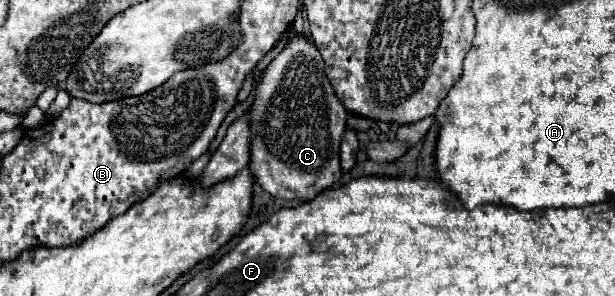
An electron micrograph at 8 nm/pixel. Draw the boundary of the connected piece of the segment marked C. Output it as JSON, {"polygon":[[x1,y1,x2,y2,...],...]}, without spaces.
{"polygon":[[304,36,292,38,290,44,268,64,262,82,256,90,256,100,248,110,252,120,252,160,256,182,282,200,312,200,342,176,340,170,340,140,346,130,346,110,336,100,332,86,324,74,324,62,318,48]]}

